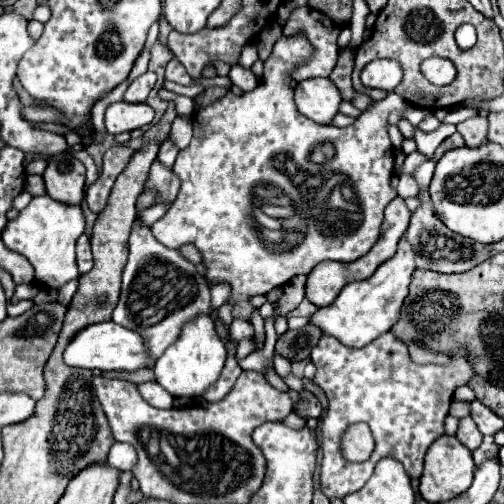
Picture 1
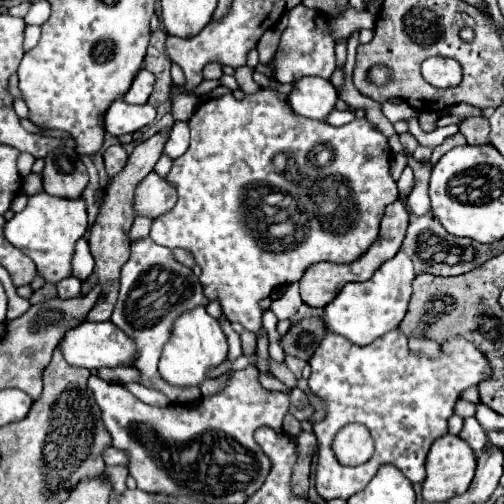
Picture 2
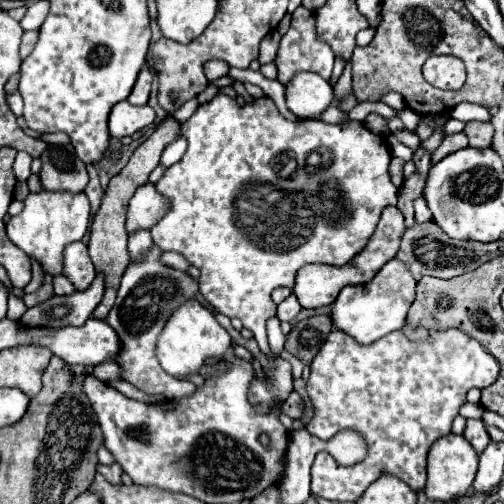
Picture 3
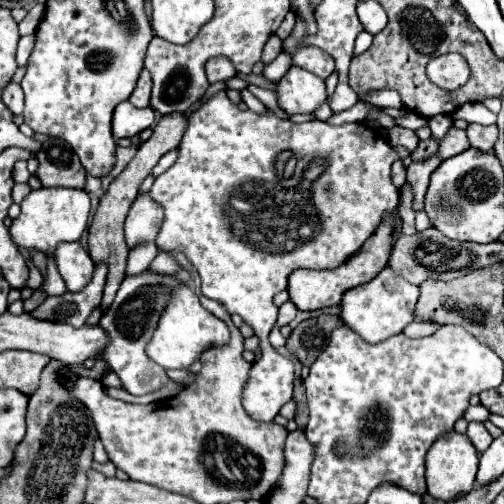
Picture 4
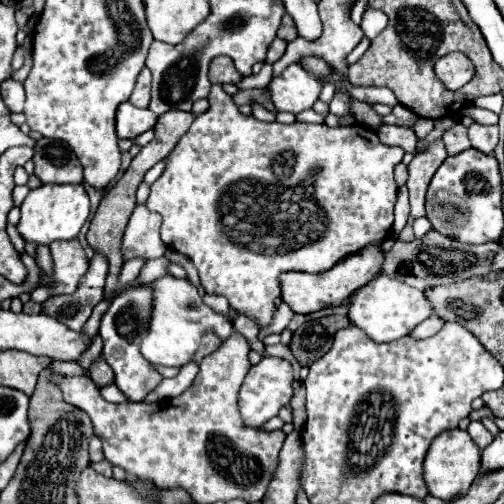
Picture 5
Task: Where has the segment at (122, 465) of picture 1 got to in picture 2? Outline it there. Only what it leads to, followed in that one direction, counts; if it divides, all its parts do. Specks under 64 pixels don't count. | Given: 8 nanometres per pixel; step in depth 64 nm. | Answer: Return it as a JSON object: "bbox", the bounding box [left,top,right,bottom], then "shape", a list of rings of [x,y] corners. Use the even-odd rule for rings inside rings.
{"bbox":[102,448,128,466],"shape":[[[106,448],[104,454],[102,454],[106,466],[116,466],[116,464],[128,464],[128,456],[124,456],[124,452],[116,452],[116,448]]]}

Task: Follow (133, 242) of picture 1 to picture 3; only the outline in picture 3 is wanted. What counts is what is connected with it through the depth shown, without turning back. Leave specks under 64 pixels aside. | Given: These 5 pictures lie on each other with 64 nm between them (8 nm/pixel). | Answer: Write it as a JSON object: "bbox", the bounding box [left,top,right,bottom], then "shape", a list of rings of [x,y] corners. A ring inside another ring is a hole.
{"bbox":[106,248,198,400],"shape":[[[152,248],[142,262],[128,266],[128,270],[124,272],[116,302],[106,318],[106,324],[116,330],[116,336],[120,340],[120,350],[114,356],[114,362],[120,366],[122,378],[130,382],[134,388],[142,390],[144,394],[154,394],[154,396],[160,394],[160,396],[166,396],[168,400],[178,400],[182,396],[192,394],[196,386],[192,382],[174,380],[170,374],[166,374],[160,368],[152,348],[156,344],[156,336],[160,334],[160,328],[164,328],[164,318],[172,314],[172,308],[178,308],[180,304],[184,304],[186,298],[196,296],[198,284],[186,272],[164,266],[160,262],[160,256],[162,256],[162,250]]]}

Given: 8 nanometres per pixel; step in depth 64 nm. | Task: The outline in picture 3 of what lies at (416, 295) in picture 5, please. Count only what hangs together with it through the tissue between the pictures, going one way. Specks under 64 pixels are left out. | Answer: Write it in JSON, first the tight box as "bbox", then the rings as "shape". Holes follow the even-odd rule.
{"bbox":[332,260,416,344],"shape":[[[390,260],[368,284],[346,286],[340,292],[338,300],[332,304],[332,320],[336,328],[354,336],[360,344],[372,344],[384,338],[386,334],[404,328],[406,314],[414,298],[416,298],[416,280],[412,280],[412,276],[408,276],[408,272],[404,272],[404,268],[396,264],[396,260]]]}

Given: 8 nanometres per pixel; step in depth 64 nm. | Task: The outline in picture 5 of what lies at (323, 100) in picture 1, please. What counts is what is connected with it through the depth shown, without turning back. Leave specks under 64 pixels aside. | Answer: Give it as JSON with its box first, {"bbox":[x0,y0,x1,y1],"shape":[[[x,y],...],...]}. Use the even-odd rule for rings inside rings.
{"bbox":[266,64,322,114],"shape":[[[290,64],[282,74],[274,76],[266,88],[278,110],[298,114],[312,108],[320,96],[322,82],[300,64]]]}

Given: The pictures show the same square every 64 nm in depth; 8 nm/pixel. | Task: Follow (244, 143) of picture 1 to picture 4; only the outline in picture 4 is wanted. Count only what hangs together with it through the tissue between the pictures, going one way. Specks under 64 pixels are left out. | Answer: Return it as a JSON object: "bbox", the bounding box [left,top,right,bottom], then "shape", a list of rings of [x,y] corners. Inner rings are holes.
{"bbox":[150,92,400,422],"shape":[[[216,92],[212,94],[204,106],[198,110],[198,112],[192,112],[190,118],[188,118],[188,128],[184,132],[184,138],[178,146],[178,158],[176,162],[162,174],[154,180],[152,184],[152,190],[150,190],[150,198],[162,206],[164,210],[164,222],[160,226],[160,232],[158,232],[158,244],[160,244],[160,250],[178,250],[178,252],[184,252],[188,256],[188,260],[196,266],[200,278],[202,278],[202,294],[212,298],[212,300],[220,300],[226,310],[230,314],[240,314],[242,320],[246,324],[250,324],[256,332],[256,336],[260,338],[260,348],[262,348],[262,356],[260,360],[256,360],[256,364],[252,364],[250,368],[250,376],[244,384],[244,392],[242,392],[242,406],[246,410],[246,414],[252,418],[252,420],[258,420],[258,422],[272,422],[274,416],[278,414],[278,410],[292,400],[292,382],[294,382],[294,366],[288,358],[280,356],[274,352],[274,348],[270,346],[268,342],[268,334],[270,330],[274,328],[276,324],[276,316],[278,316],[278,306],[272,302],[274,294],[278,294],[280,290],[286,290],[286,284],[288,284],[288,274],[296,268],[310,268],[310,270],[328,270],[328,268],[336,268],[340,264],[344,264],[352,254],[356,254],[360,250],[360,246],[378,230],[378,226],[382,224],[382,220],[392,214],[398,206],[398,200],[400,200],[400,192],[398,188],[392,184],[392,178],[390,178],[390,168],[392,164],[398,160],[398,152],[376,132],[372,130],[370,126],[362,124],[362,122],[354,122],[354,124],[342,124],[342,126],[330,126],[326,122],[320,122],[320,120],[314,120],[314,122],[304,122],[304,124],[294,124],[294,122],[288,122],[288,120],[280,120],[276,114],[272,112],[266,112],[262,116],[254,114],[252,110],[240,110],[236,104],[232,104],[226,96],[226,92]],[[314,160],[322,160],[326,162],[326,168],[324,172],[316,178],[316,180],[308,180],[306,178],[306,172],[308,172],[308,166],[314,162]],[[266,240],[274,242],[274,244],[280,244],[280,246],[286,246],[286,248],[280,248],[284,252],[266,252],[266,248],[262,244],[266,244]]]}

